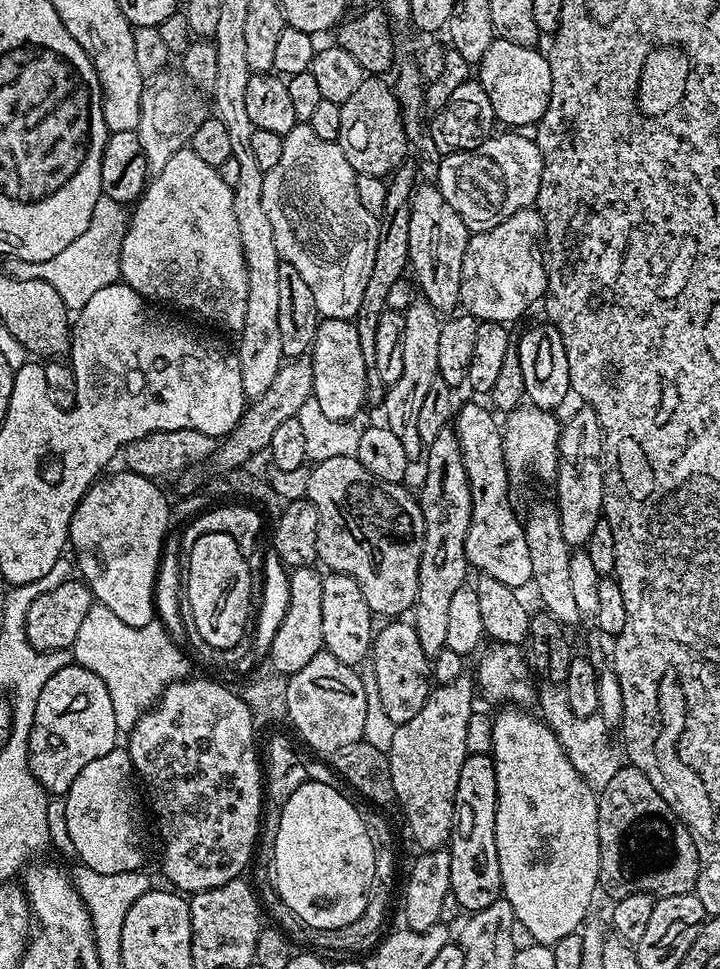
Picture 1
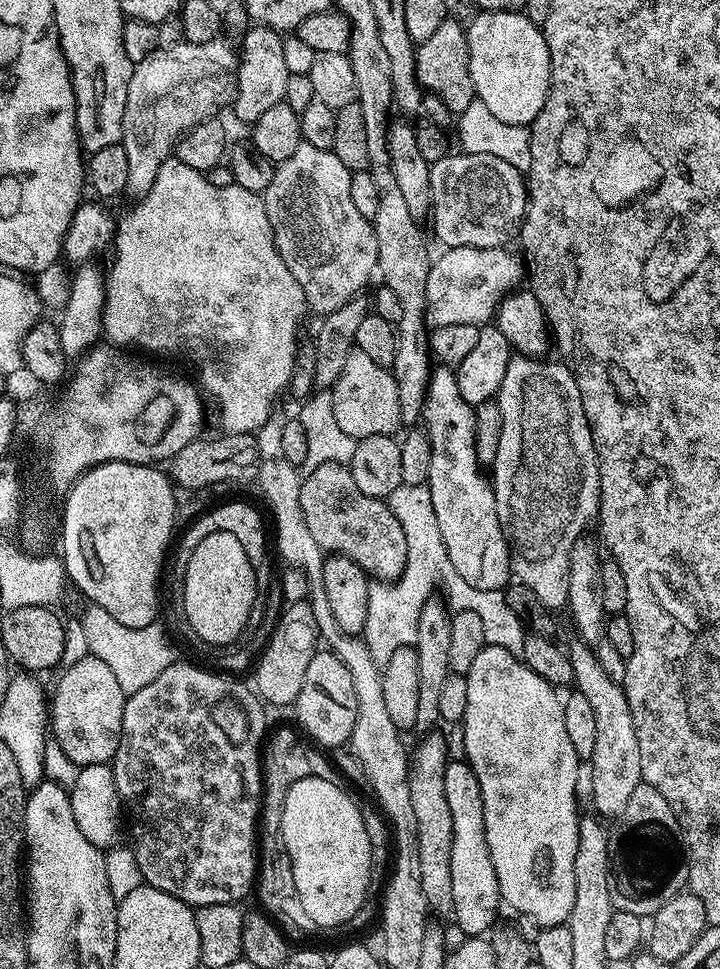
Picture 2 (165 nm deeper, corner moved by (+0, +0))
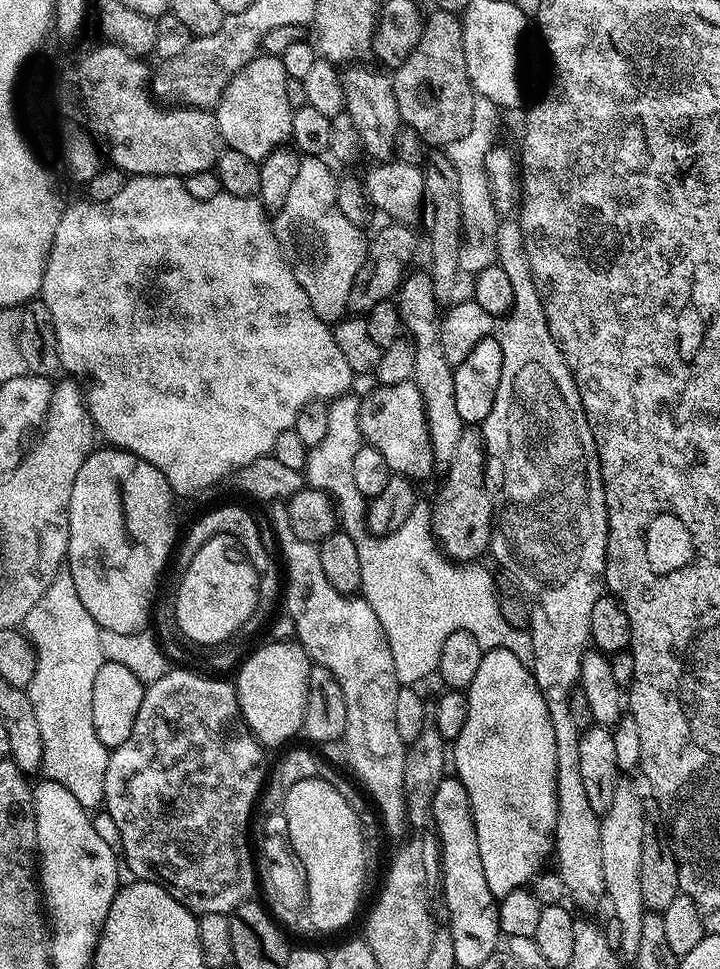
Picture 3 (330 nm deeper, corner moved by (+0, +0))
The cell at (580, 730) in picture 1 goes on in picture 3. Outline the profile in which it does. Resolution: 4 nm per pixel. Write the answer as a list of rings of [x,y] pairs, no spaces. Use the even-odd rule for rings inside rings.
[[[352,394],[337,396],[328,404],[328,412],[327,431],[322,442],[309,447],[308,461],[303,471],[304,479],[307,487],[317,488],[331,496],[342,531],[354,538],[354,546],[358,546],[358,562],[362,566],[360,592],[370,610],[378,614],[378,622],[382,622],[382,630],[386,634],[386,642],[390,642],[390,654],[394,658],[394,670],[397,674],[404,668],[420,668],[420,664],[428,660],[428,644],[424,644],[424,636],[440,636],[440,640],[446,642],[455,630],[466,630],[473,634],[485,651],[504,648],[510,650],[520,661],[530,662],[533,658],[531,633],[527,629],[510,626],[502,616],[495,577],[481,563],[453,562],[444,555],[435,533],[432,532],[431,503],[418,502],[410,511],[406,522],[388,535],[378,536],[372,532],[368,527],[369,501],[355,486],[353,477],[354,454],[358,453],[362,445],[360,423],[357,422],[360,400],[352,397]]]

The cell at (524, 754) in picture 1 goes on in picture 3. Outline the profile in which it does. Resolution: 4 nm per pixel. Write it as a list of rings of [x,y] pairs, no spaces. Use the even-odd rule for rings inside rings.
[[[508,649],[485,651],[466,695],[466,726],[462,726],[462,734],[452,744],[457,763],[455,777],[466,786],[470,798],[486,886],[501,898],[535,881],[544,859],[554,852],[554,726],[531,667]]]

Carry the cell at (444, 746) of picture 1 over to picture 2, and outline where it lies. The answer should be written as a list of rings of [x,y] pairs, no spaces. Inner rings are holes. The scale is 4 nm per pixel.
[[[433,730],[423,737],[424,740],[410,752],[408,782],[410,802],[414,805],[414,819],[418,822],[418,867],[422,873],[422,894],[426,894],[429,913],[446,918],[452,916],[454,906],[454,885],[450,878],[450,846],[454,846],[454,826],[450,822],[450,806],[446,806],[446,794],[442,790],[442,778],[448,765],[447,742],[439,731]]]

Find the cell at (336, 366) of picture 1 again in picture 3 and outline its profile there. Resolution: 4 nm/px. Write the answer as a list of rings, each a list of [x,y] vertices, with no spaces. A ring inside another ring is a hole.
[[[412,379],[397,384],[376,386],[368,397],[360,400],[357,422],[360,423],[361,437],[368,446],[382,454],[386,466],[393,473],[403,474],[413,482],[420,482],[431,474],[434,461],[428,438],[424,403],[418,386]]]

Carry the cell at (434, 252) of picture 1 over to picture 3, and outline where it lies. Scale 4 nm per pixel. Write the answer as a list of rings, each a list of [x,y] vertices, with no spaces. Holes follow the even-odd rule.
[[[348,66],[343,69],[344,111],[354,118],[354,126],[362,138],[362,146],[367,155],[372,155],[376,162],[391,161],[396,148],[396,139],[400,136],[402,121],[398,110],[398,98],[394,98],[392,76],[383,71],[375,72],[368,66]]]

